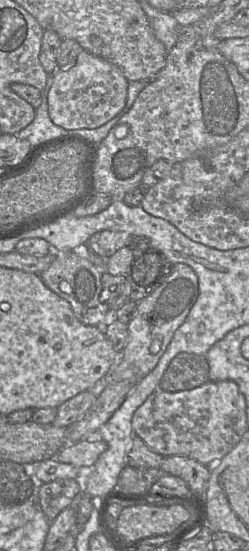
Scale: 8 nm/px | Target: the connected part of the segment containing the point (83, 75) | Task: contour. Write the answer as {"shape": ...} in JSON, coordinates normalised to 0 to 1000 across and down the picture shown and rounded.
{"shape":[[[333,91],[305,105],[305,109],[273,122],[273,123],[249,123],[229,125],[217,134],[201,134],[201,138],[213,140],[213,149],[205,154],[205,160],[197,163],[189,181],[193,181],[193,203],[197,211],[209,218],[209,221],[265,236],[317,236],[317,234],[382,234],[394,230],[406,230],[434,220],[450,218],[466,209],[474,209],[502,194],[506,191],[506,180],[510,180],[510,160],[514,160],[514,145],[498,138],[494,131],[458,116],[398,105],[341,91]]]}

